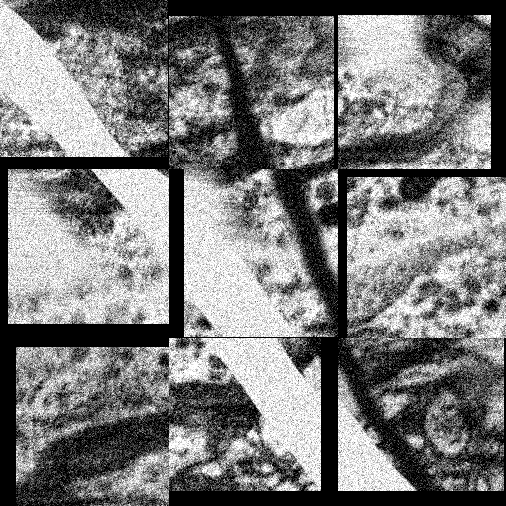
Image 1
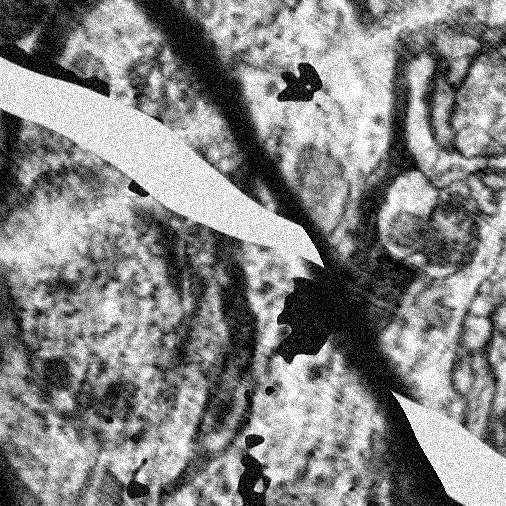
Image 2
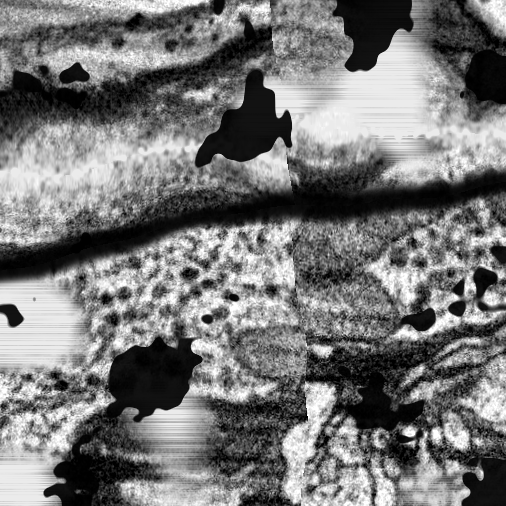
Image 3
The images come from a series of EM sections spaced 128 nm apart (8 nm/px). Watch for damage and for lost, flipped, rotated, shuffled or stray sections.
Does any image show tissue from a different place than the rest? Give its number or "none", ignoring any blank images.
none

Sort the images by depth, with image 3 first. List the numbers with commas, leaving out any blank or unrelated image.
3, 1, 2

